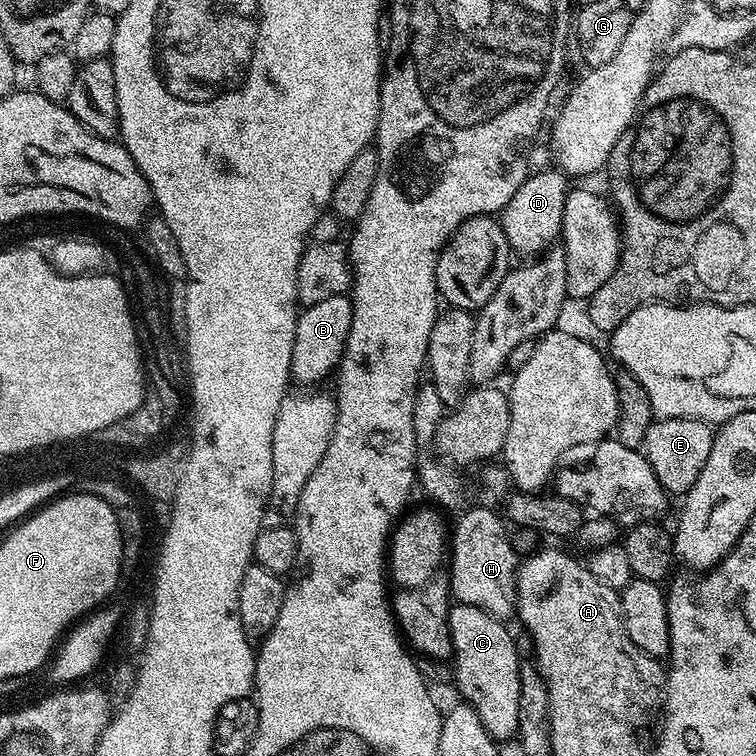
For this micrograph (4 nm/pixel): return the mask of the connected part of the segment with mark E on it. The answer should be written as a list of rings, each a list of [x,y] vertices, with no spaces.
[[[694,418],[653,419],[646,430],[642,451],[665,492],[680,498],[698,482],[698,474],[702,474],[702,466],[706,466],[706,458],[710,458],[713,435],[713,425]]]

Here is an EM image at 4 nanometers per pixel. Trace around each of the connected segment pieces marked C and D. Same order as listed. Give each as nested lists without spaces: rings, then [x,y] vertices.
[[[453,603],[448,609],[448,621],[452,631],[452,654],[454,665],[456,664],[456,688],[460,691],[459,699],[482,718],[482,726],[497,742],[513,739],[517,735],[518,724],[518,700],[520,688],[520,666],[522,657],[516,649],[515,635],[508,633],[508,624],[490,615],[473,604]]]
[[[559,170],[552,172],[533,171],[514,190],[514,198],[506,202],[504,211],[499,213],[500,225],[508,239],[509,249],[520,258],[536,258],[548,251],[561,239],[562,214],[566,210],[566,198],[570,191],[570,180]]]

